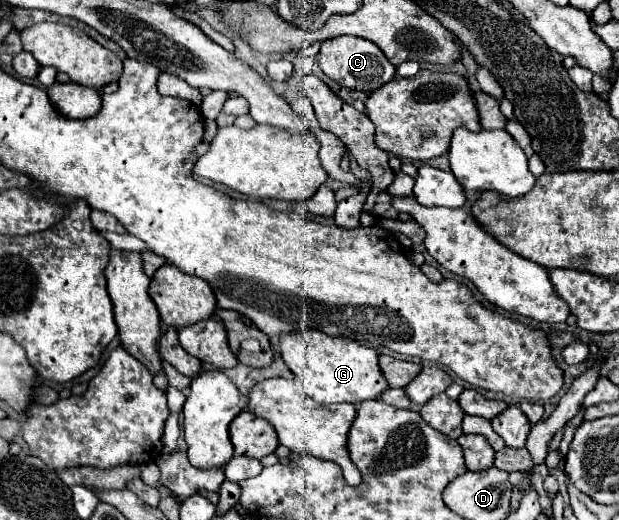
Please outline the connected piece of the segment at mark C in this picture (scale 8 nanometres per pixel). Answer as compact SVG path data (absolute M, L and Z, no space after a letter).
M353 35L327 39L325 43L321 43L321 51L319 51L317 59L319 59L321 71L327 77L331 77L335 83L349 87L349 89L365 91L365 93L371 93L371 91L383 87L385 83L389 83L395 77L395 65L391 65L389 59L385 59L385 55L379 51L379 47L375 47L375 43L369 43L369 41L353 37Z

